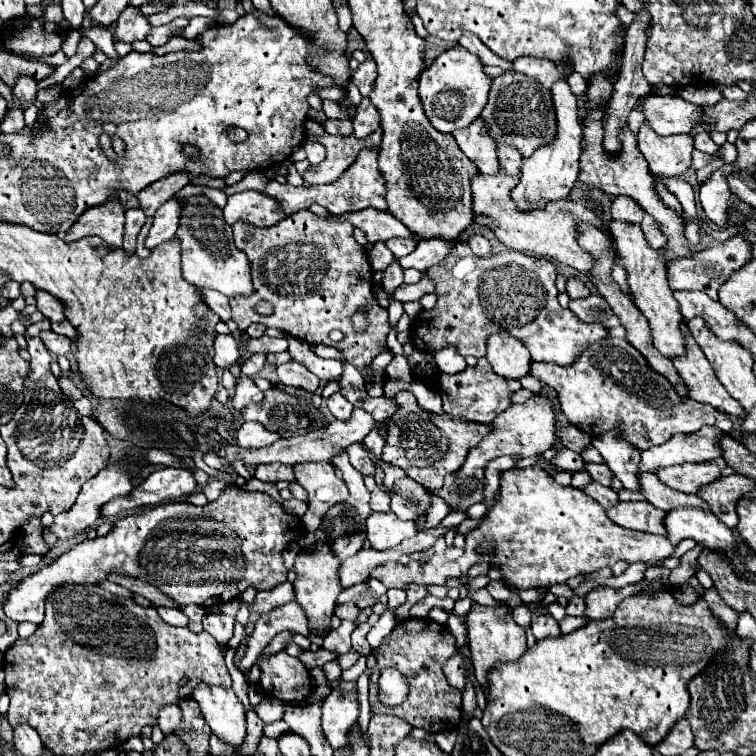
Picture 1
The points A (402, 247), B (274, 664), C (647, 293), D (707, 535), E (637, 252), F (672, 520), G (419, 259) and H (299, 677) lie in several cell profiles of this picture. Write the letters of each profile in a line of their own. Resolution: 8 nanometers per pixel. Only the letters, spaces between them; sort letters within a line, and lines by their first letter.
A
B H
C E
D F
G

